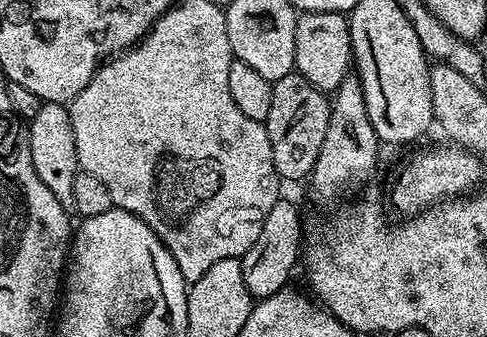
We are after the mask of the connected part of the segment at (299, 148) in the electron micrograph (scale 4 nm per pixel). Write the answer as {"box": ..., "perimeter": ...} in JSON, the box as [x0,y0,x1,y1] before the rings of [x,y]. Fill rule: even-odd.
{"box":[267,73,330,183],"perimeter":[[[290,73],[273,82],[274,97],[270,103],[267,120],[270,148],[274,152],[274,168],[285,183],[307,179],[318,160],[322,140],[326,140],[326,124],[330,124],[330,98],[327,93],[314,88],[302,75]]]}

